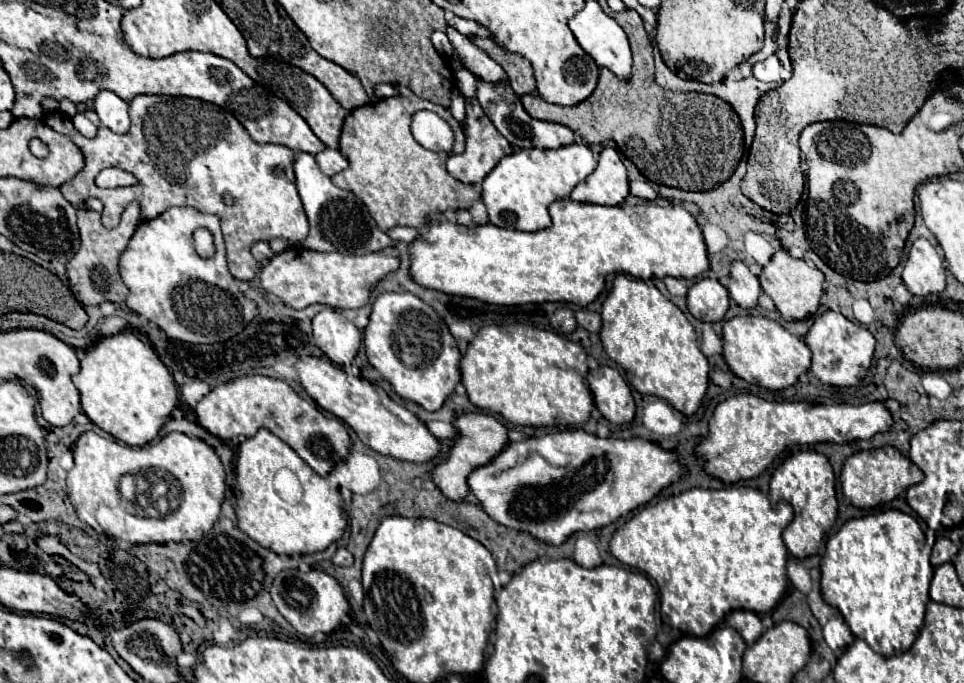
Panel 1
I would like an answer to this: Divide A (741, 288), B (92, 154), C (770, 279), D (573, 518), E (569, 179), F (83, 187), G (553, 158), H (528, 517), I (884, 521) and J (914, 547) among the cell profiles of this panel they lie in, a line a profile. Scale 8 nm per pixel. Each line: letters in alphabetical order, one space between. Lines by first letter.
A
B F
C
D H
E G
I J

